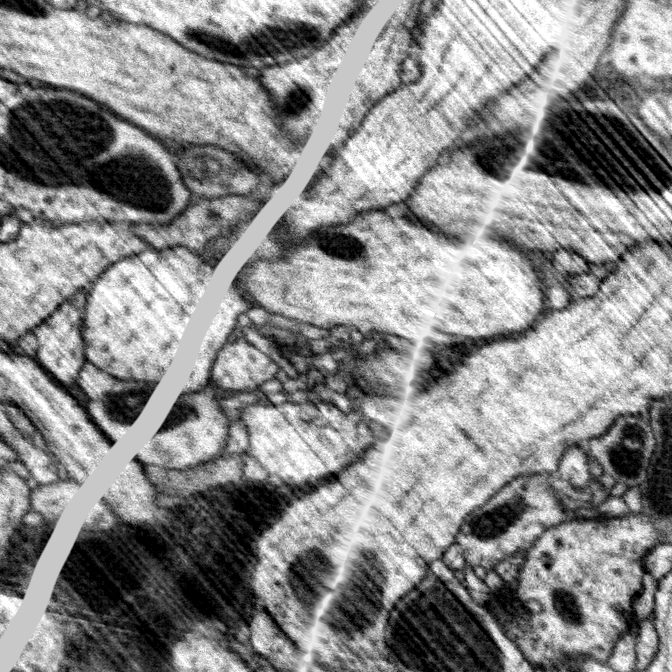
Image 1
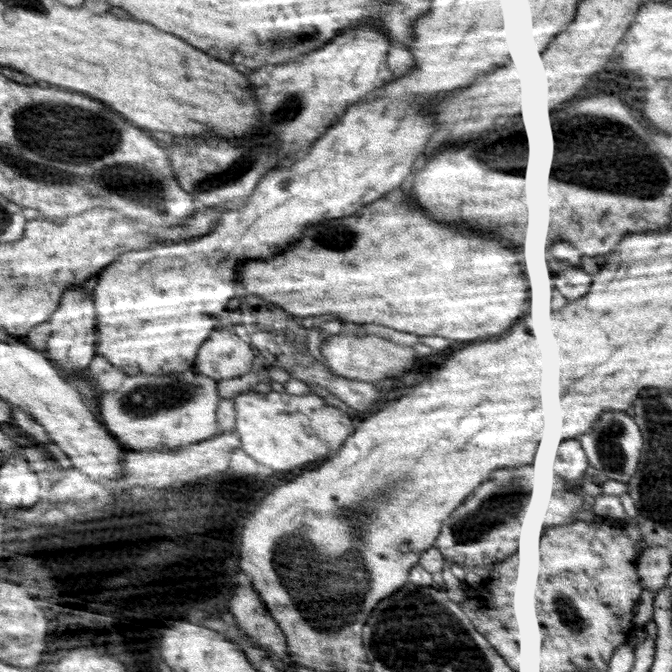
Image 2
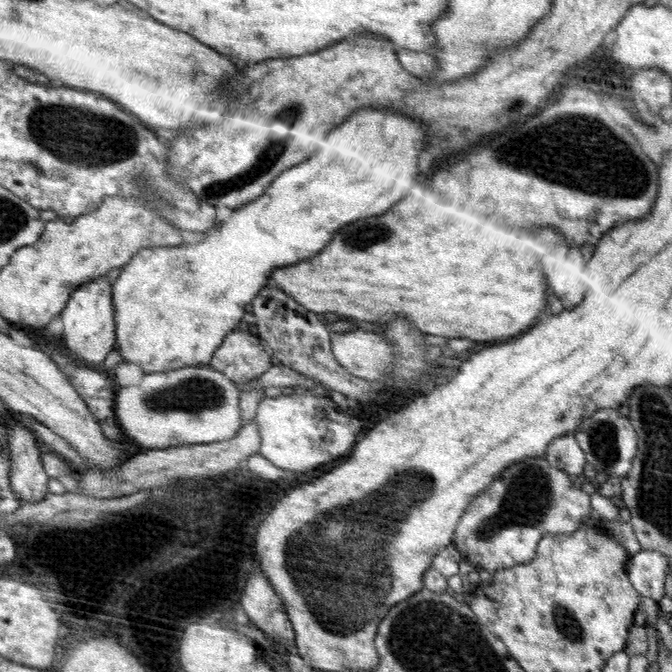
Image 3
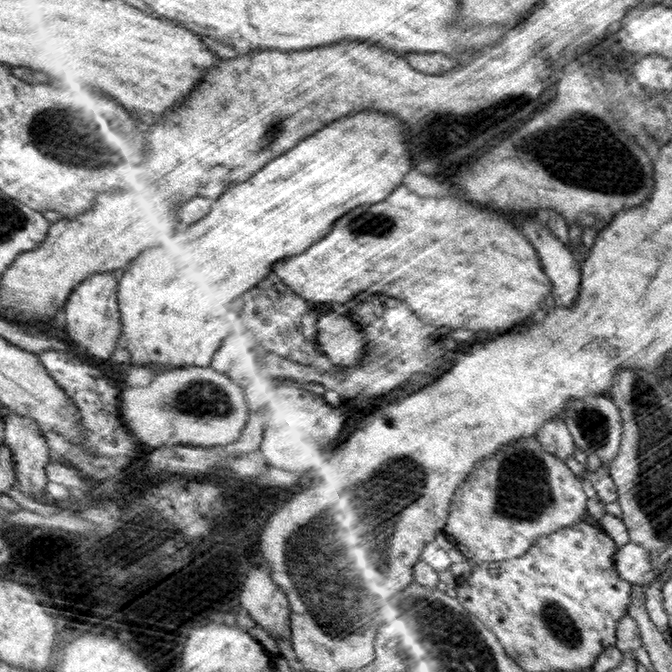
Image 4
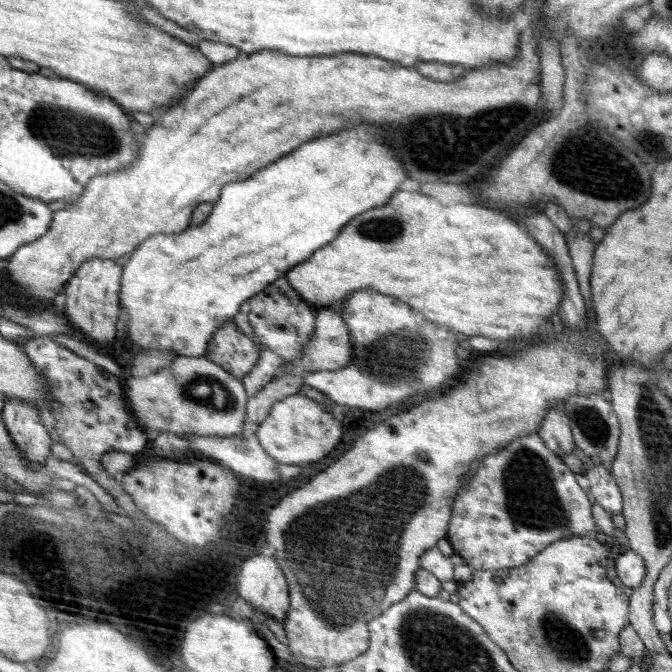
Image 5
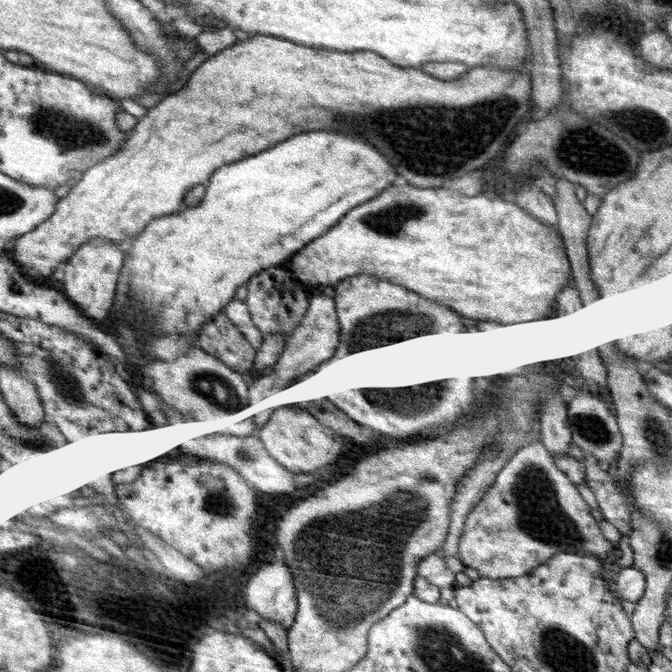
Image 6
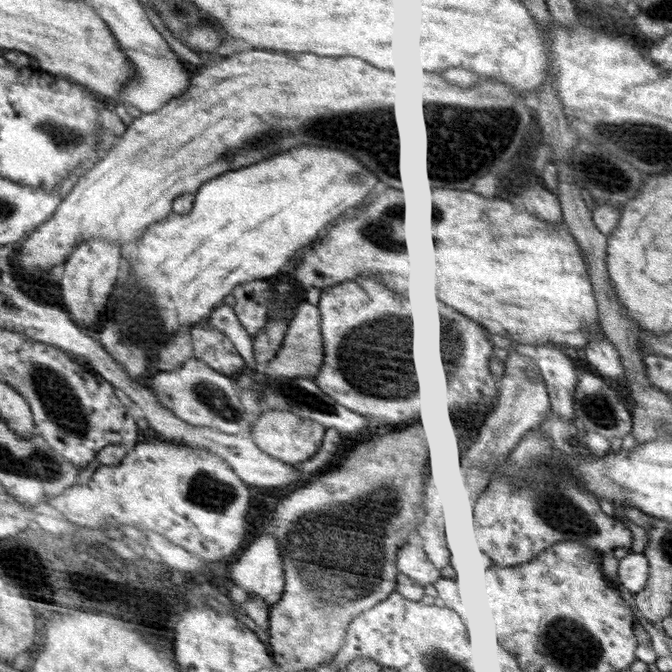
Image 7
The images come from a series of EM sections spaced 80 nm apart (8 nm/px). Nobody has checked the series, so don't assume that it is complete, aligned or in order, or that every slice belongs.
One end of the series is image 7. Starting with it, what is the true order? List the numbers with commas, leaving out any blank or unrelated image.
7, 6, 5, 4, 3, 2, 1

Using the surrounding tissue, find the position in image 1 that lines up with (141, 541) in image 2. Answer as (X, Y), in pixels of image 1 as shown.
(156, 554)

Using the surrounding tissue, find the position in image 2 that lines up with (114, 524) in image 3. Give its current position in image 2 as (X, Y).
(102, 522)

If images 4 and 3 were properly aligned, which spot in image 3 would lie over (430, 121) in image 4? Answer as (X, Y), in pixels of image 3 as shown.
(428, 126)

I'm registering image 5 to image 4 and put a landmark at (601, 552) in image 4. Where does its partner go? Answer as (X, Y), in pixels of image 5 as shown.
(604, 559)

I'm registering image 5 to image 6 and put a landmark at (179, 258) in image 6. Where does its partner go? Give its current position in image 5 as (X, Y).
(183, 270)

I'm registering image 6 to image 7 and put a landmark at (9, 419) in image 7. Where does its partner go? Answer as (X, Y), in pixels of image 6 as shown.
(16, 398)

